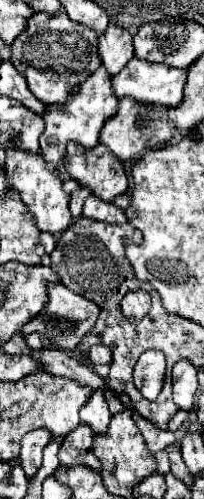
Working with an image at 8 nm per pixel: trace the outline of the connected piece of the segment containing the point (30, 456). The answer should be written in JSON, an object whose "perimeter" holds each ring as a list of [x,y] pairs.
{"perimeter":[[[35,430],[23,436],[21,440],[21,464],[23,470],[27,472],[25,476],[31,478],[39,466],[41,466],[41,456],[43,456],[43,448],[49,444],[49,434],[45,430]]]}

